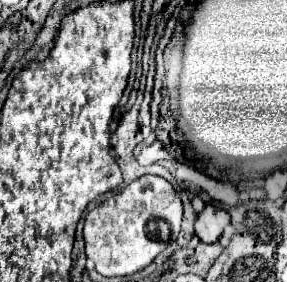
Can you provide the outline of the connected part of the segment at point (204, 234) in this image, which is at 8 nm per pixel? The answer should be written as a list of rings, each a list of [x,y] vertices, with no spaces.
[[[208,204],[196,218],[196,236],[206,244],[218,242],[228,224],[230,224],[230,214],[222,208]]]

